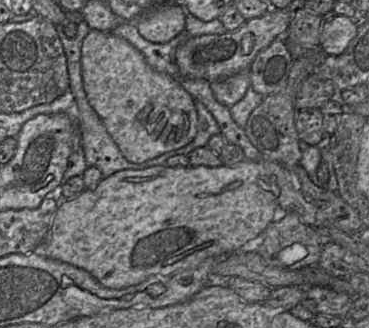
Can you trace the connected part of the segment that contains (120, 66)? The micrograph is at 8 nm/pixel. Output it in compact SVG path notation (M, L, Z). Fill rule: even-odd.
M90 29L82 42L81 76L90 106L129 162L153 159L194 139L197 111L193 97L171 76L153 69L126 39Z

